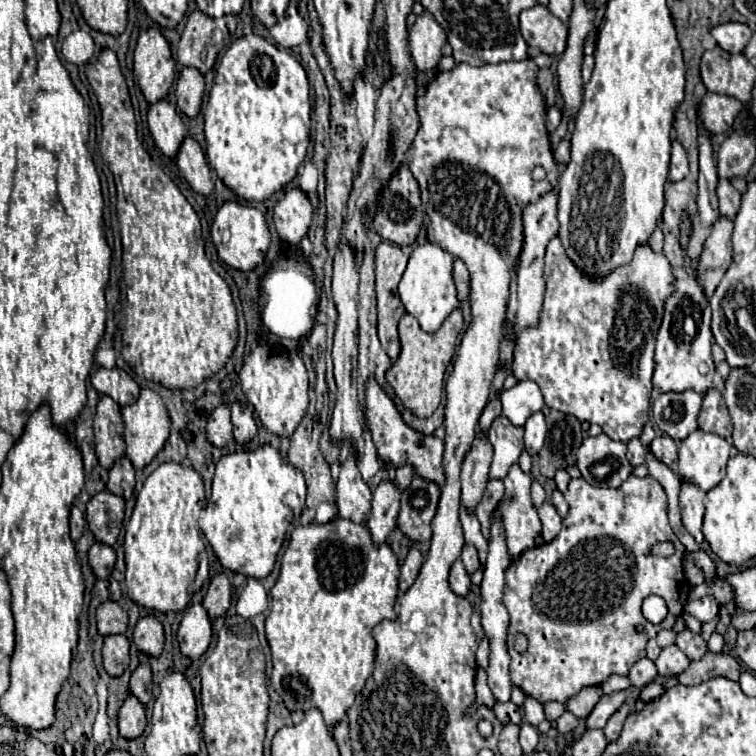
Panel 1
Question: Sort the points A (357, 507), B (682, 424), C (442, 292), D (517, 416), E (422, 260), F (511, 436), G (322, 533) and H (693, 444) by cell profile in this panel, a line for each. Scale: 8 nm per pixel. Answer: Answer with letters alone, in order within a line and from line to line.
A
B
C E
D
F
G
H

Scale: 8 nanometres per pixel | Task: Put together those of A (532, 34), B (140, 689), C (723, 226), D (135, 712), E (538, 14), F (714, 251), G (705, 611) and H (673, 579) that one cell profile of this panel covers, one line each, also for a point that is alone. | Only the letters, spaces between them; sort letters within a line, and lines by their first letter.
A E
B
C F
D
G
H

